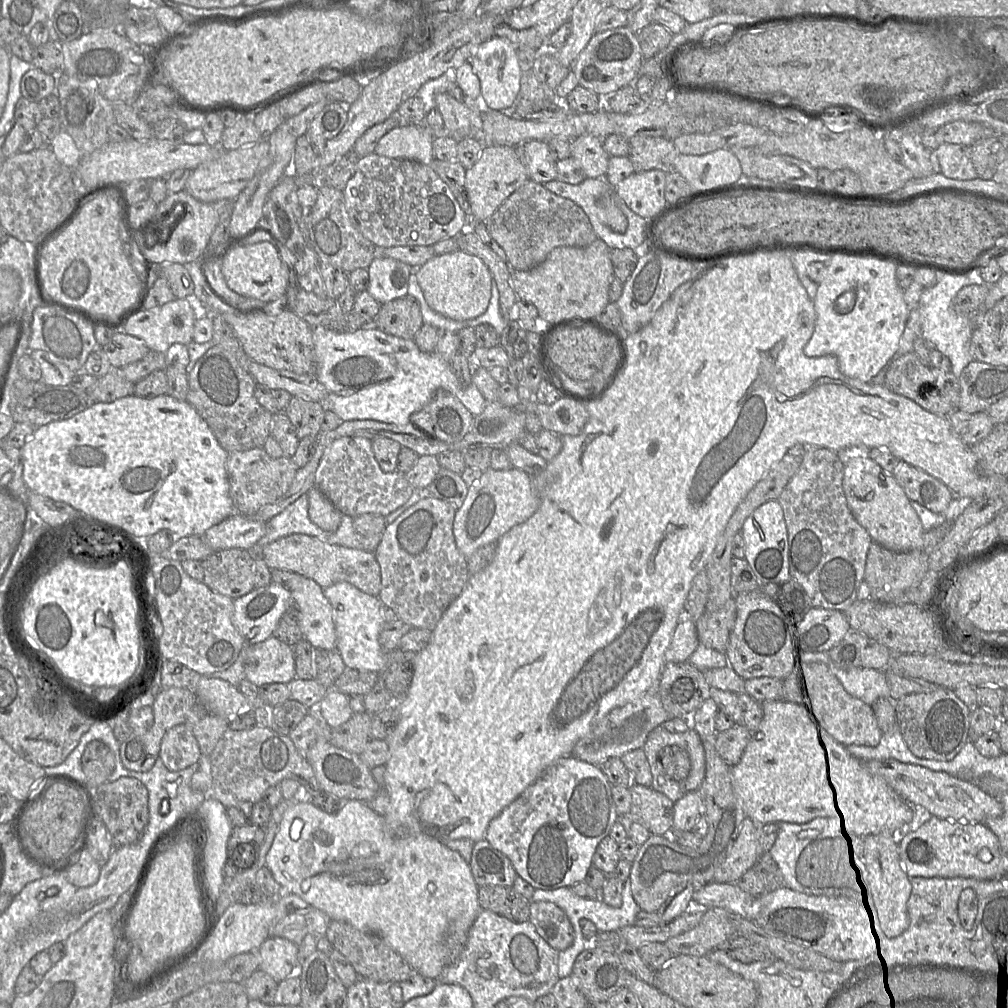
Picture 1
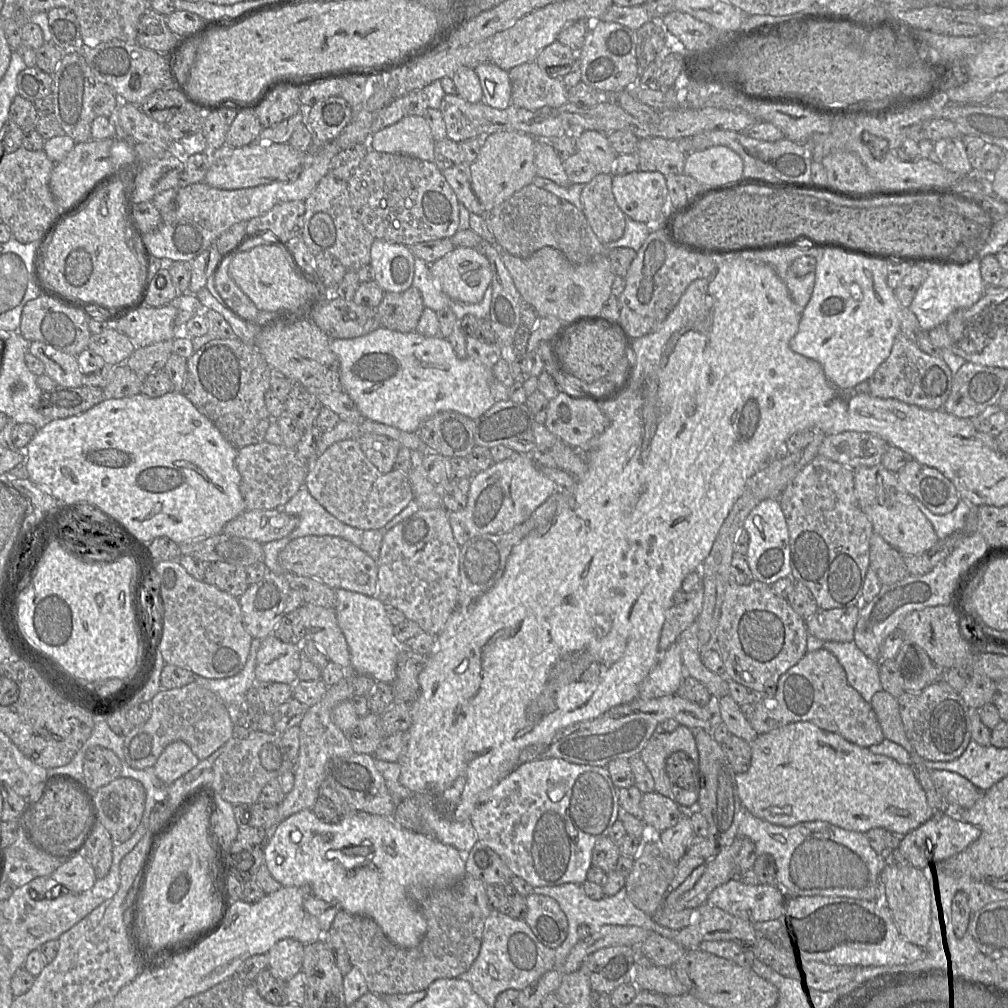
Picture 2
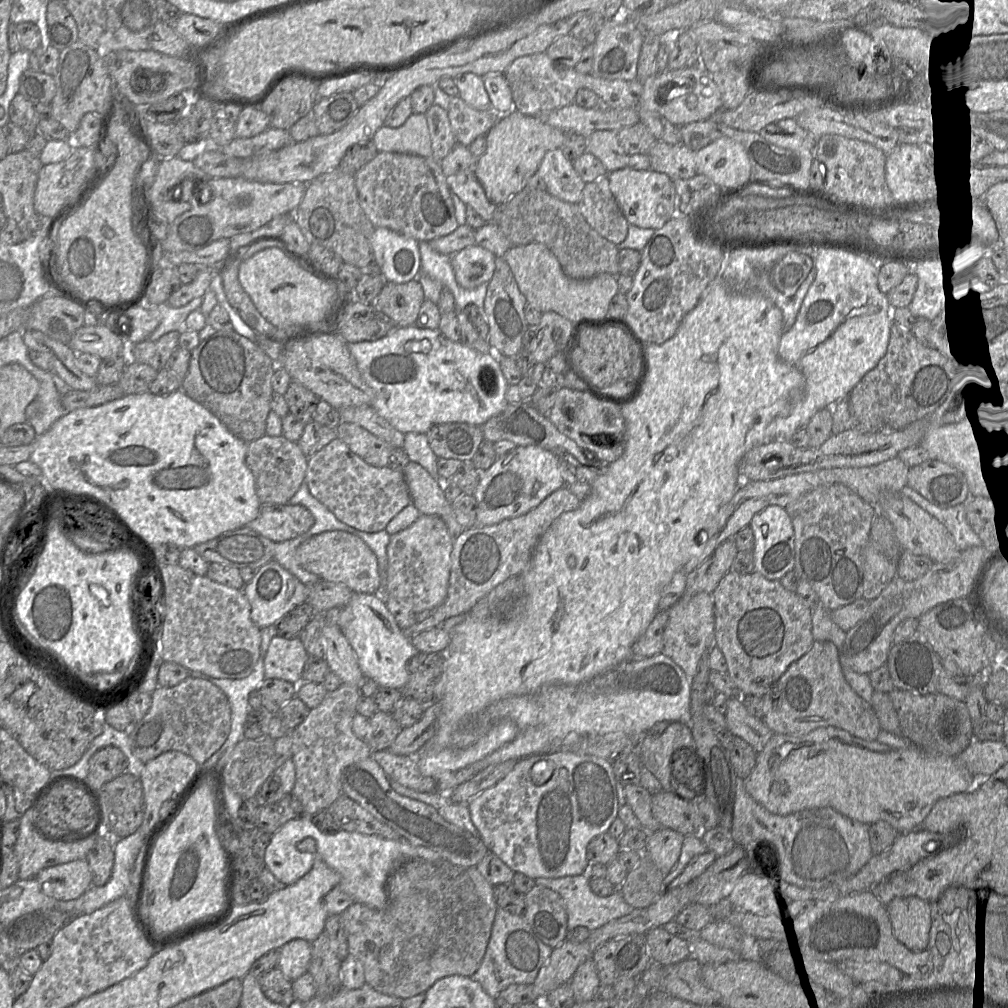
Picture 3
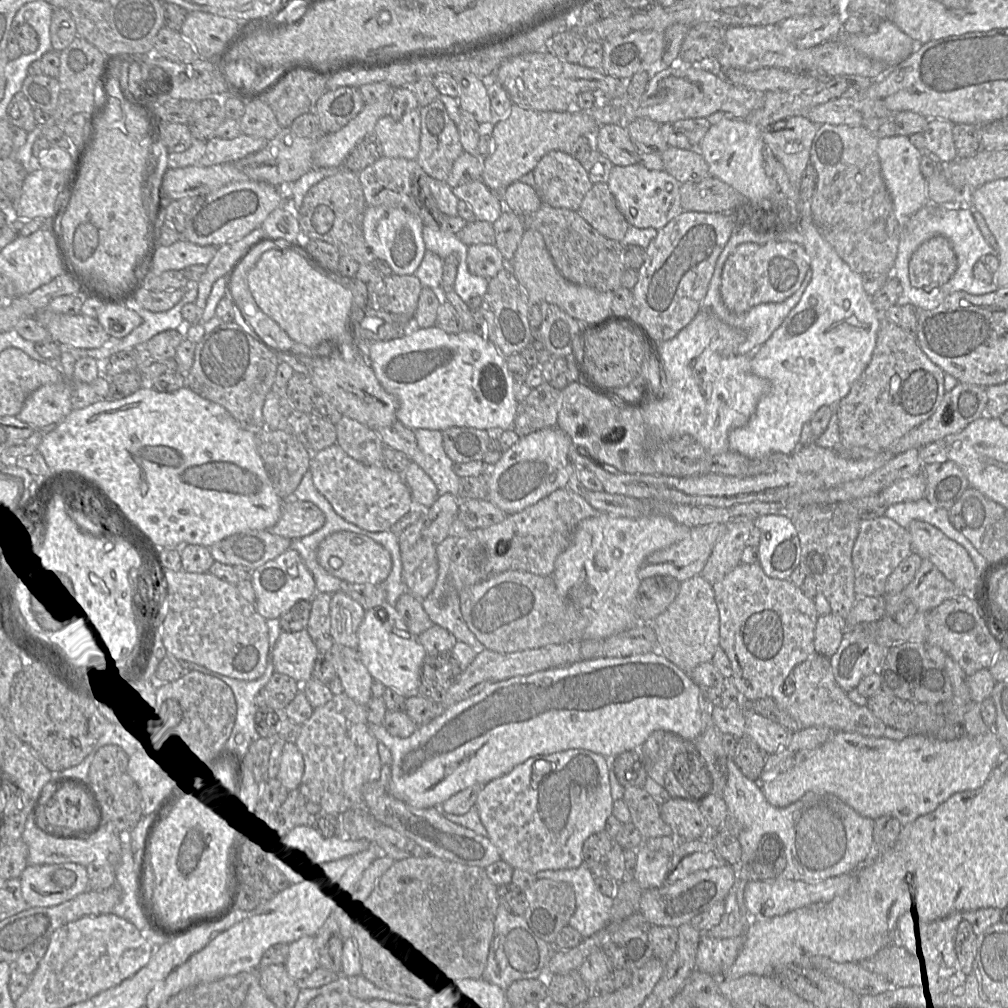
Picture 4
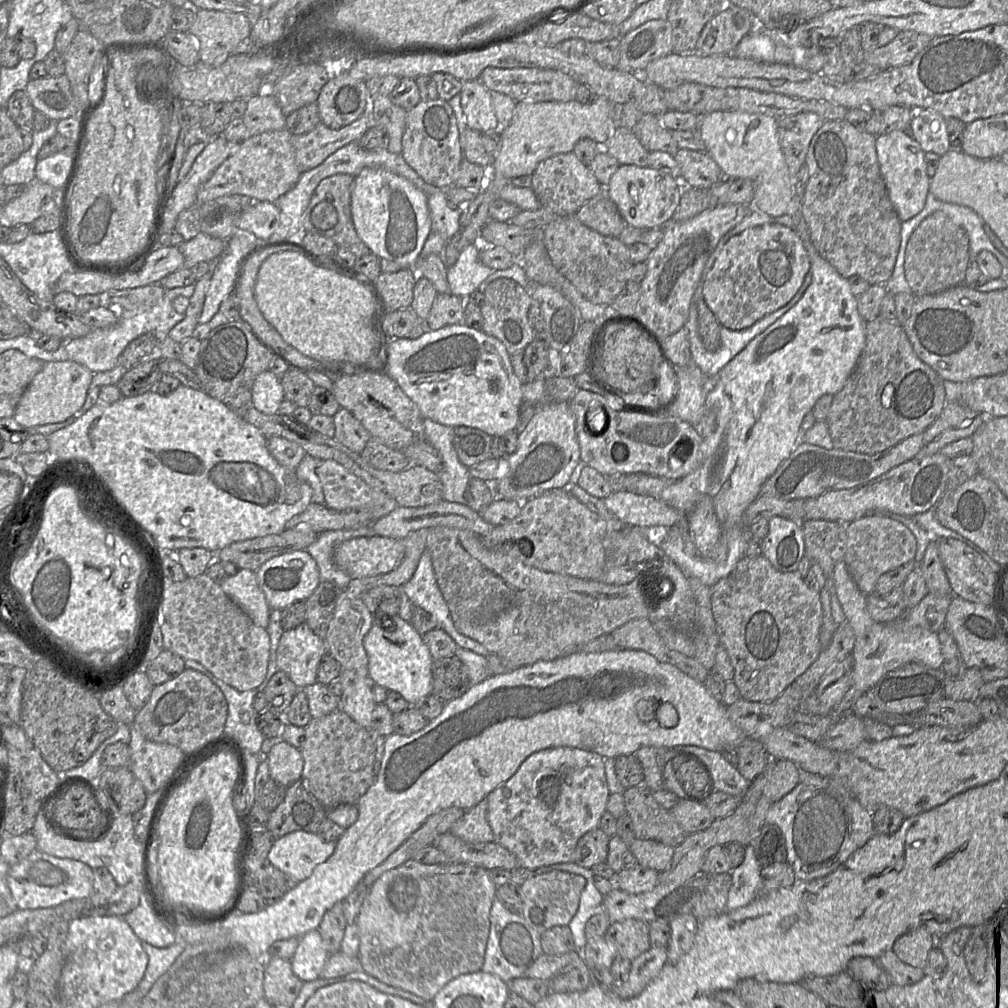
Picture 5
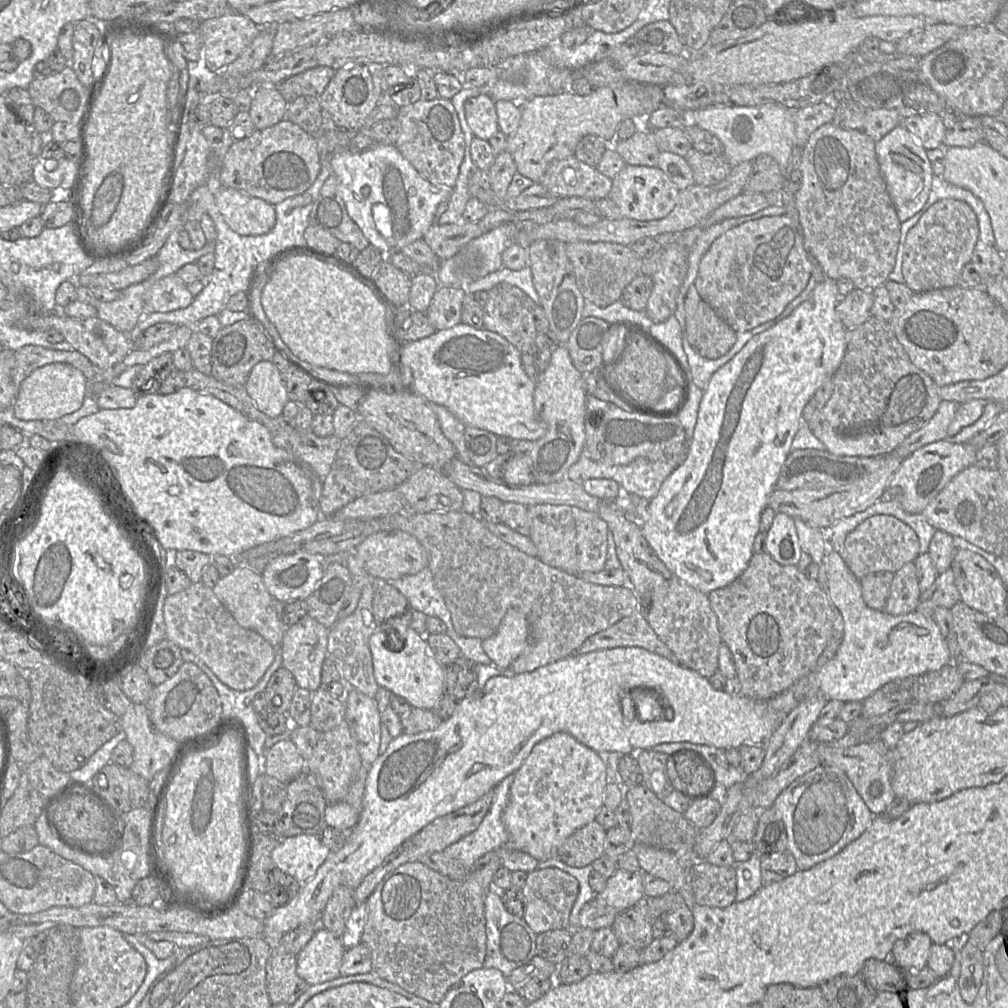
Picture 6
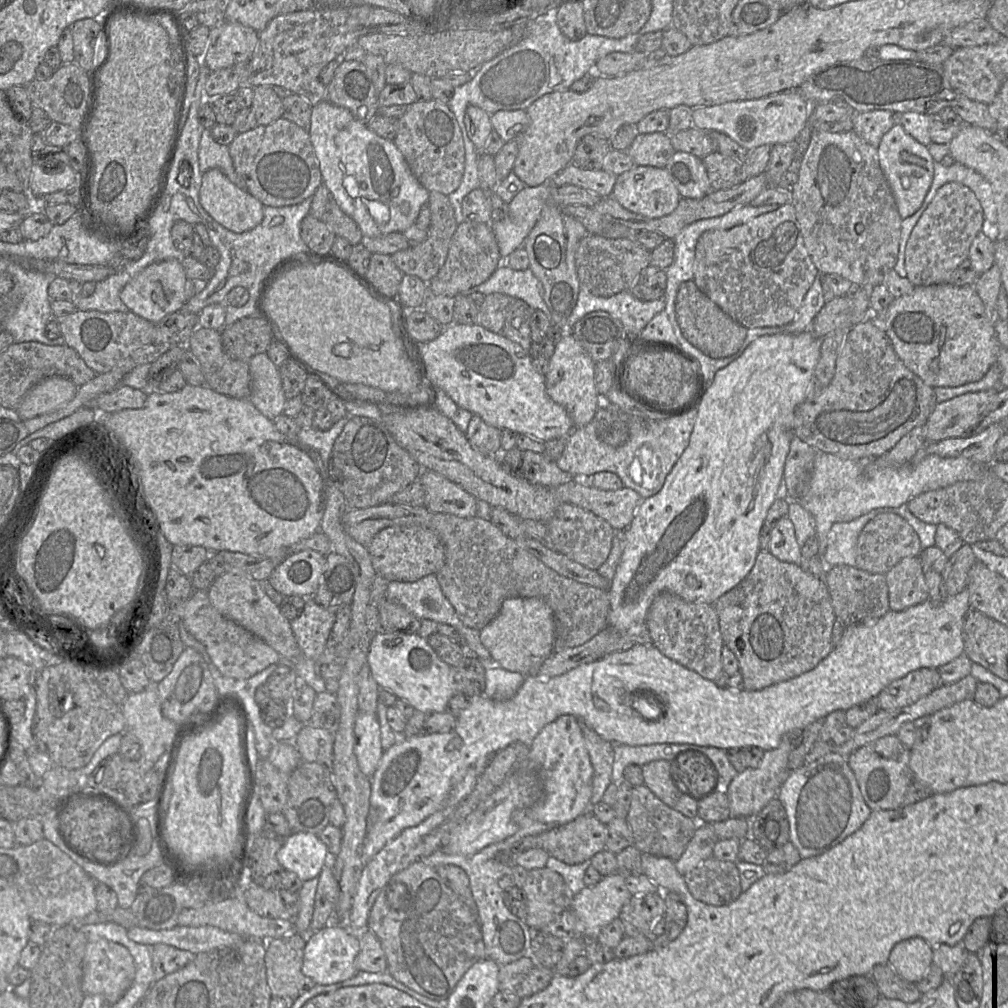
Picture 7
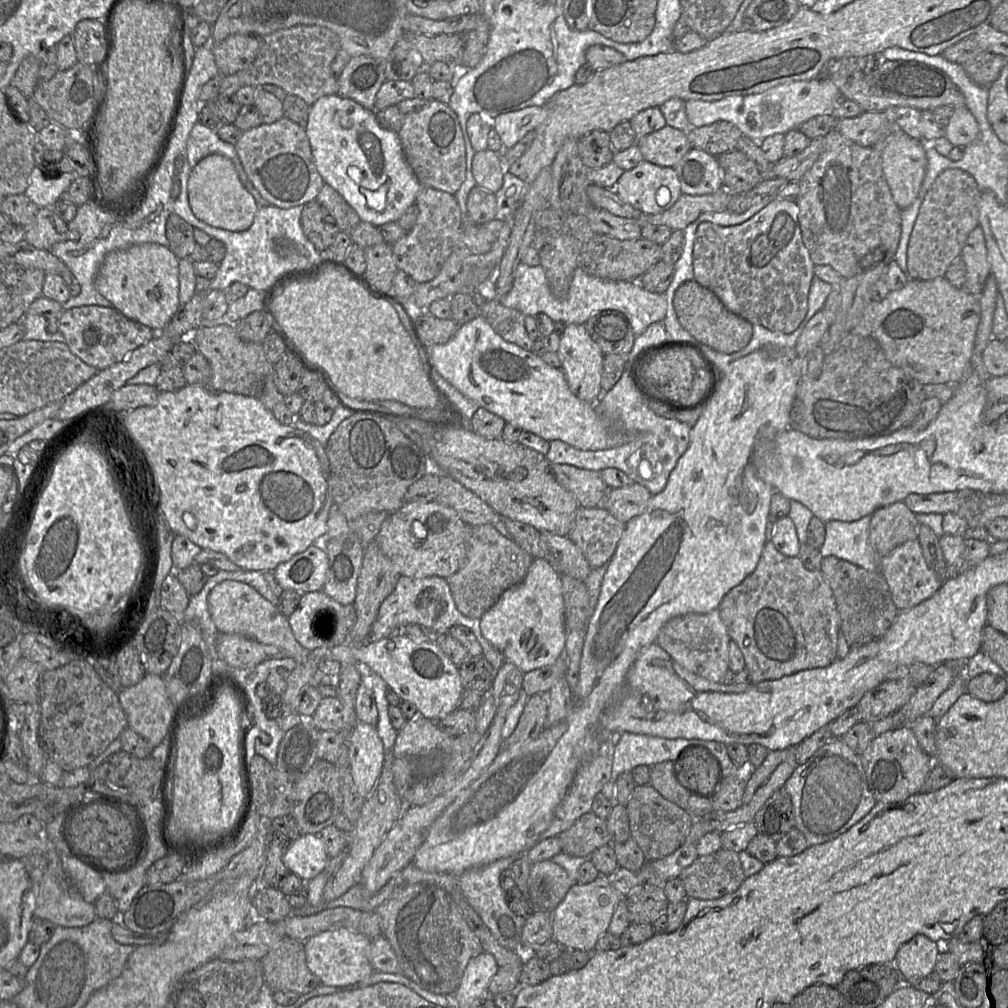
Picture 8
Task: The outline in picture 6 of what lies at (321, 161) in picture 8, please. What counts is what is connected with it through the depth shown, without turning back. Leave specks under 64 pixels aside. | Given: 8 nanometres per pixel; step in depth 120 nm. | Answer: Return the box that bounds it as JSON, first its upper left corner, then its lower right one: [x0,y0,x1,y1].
[330,144,452,254]

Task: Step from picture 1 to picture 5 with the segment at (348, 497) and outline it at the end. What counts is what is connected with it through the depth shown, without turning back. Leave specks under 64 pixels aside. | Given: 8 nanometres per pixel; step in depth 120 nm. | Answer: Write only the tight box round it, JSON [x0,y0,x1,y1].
[316,460,398,520]

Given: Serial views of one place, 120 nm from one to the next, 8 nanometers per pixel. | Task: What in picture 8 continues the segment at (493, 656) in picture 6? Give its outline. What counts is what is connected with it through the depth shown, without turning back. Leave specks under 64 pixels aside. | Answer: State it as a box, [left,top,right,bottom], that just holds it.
[480,559,567,674]

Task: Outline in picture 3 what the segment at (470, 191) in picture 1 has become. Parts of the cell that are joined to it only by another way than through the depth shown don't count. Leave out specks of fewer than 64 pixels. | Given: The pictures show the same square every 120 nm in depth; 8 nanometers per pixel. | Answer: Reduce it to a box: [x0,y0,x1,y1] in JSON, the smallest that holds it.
[473,109,565,205]

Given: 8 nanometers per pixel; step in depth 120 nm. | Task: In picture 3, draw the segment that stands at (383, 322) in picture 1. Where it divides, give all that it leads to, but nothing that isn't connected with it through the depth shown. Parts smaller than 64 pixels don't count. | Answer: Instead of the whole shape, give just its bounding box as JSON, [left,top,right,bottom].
[374,279,424,327]

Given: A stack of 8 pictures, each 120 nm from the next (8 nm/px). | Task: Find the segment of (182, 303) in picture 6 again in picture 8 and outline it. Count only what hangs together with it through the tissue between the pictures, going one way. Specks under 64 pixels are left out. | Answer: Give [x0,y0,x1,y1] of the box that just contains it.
[95,243,179,332]

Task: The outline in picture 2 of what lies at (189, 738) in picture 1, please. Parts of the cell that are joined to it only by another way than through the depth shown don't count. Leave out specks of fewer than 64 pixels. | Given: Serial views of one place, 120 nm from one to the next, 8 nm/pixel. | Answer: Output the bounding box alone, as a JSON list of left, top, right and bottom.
[154,741,199,783]

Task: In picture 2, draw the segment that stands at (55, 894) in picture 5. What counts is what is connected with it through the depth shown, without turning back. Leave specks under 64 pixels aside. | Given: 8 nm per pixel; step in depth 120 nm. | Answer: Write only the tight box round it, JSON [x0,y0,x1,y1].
[50,853,97,893]

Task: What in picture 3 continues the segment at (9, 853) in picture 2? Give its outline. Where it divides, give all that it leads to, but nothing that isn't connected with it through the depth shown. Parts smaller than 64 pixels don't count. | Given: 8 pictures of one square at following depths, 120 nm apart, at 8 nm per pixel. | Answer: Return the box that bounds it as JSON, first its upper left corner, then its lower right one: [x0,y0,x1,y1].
[13,817,96,879]

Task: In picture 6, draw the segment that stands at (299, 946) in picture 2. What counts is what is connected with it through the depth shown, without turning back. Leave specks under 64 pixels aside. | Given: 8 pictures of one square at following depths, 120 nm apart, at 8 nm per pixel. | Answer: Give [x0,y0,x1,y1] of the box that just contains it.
[297,928,345,985]

